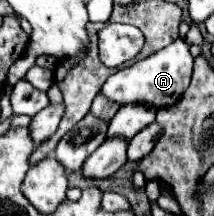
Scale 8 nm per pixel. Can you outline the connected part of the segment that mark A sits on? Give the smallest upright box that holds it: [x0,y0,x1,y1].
[102,39,192,107]

